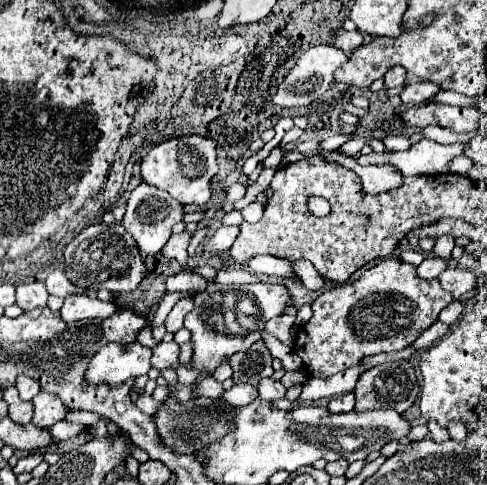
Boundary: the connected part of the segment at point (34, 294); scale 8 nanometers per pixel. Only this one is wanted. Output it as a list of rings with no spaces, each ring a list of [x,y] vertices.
[[[31,282],[17,286],[17,306],[23,310],[43,308],[47,304],[47,290],[45,282]]]

